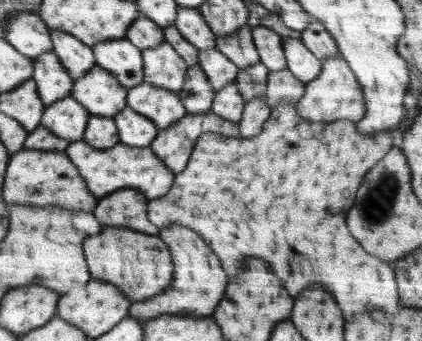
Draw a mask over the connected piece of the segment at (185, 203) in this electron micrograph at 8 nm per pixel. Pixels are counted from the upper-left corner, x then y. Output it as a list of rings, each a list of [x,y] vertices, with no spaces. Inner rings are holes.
[[[283,102],[272,108],[263,124],[263,133],[251,139],[225,137],[211,132],[205,135],[205,139],[197,143],[197,151],[192,151],[193,159],[189,158],[189,167],[185,166],[183,171],[176,173],[177,187],[173,187],[173,191],[169,190],[165,199],[157,198],[148,202],[148,218],[159,229],[181,223],[185,227],[193,227],[193,231],[199,235],[205,235],[205,239],[213,243],[213,251],[221,255],[221,263],[225,263],[229,277],[241,273],[243,259],[257,257],[265,259],[273,271],[281,275],[285,291],[293,299],[307,291],[306,287],[311,286],[311,283],[324,287],[342,309],[345,321],[355,318],[355,313],[363,313],[367,309],[383,309],[387,313],[396,314],[401,309],[401,304],[390,264],[367,255],[357,239],[351,237],[345,225],[345,215],[353,205],[353,197],[363,181],[363,175],[377,161],[381,161],[392,147],[393,137],[389,131],[365,137],[357,133],[355,122],[347,118],[309,123],[297,113],[296,104]],[[213,197],[215,209],[191,209],[213,207]]]

